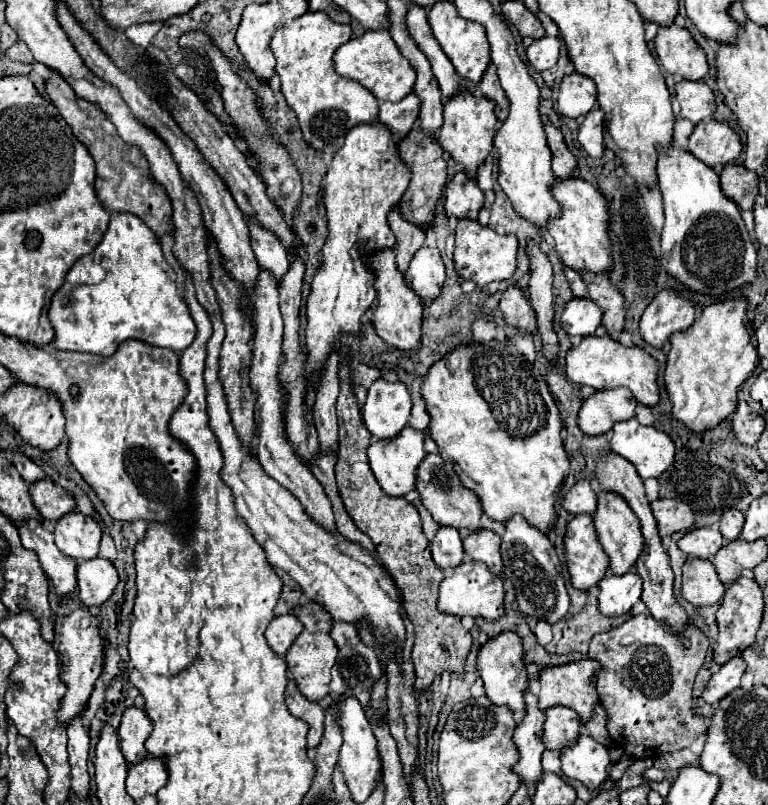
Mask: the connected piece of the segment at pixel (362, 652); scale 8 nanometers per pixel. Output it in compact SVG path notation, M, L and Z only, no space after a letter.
M334 622L332 626L332 638L338 646L338 660L332 666L332 682L330 682L330 696L356 696L360 698L360 702L364 704L364 710L368 712L368 696L372 690L374 680L378 680L382 676L380 664L376 660L376 654L372 652L372 648L366 648L364 644L360 644L360 638L356 636L356 630L352 624L348 622Z

